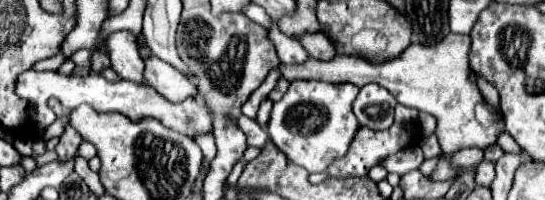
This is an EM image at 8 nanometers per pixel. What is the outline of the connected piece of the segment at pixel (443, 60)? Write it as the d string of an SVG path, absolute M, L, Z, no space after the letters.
M449 33L443 41L427 47L411 43L395 59L373 63L361 55L335 55L329 61L307 59L299 65L279 65L279 71L285 79L323 79L331 83L355 83L359 87L367 83L377 83L385 87L401 105L413 107L417 111L427 111L437 119L437 139L441 151L453 155L465 147L487 147L497 141L497 135L505 131L501 113L485 103L477 85L469 81L469 35Z

